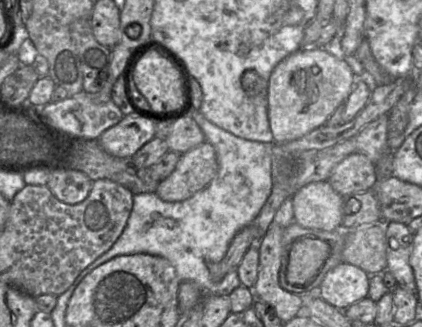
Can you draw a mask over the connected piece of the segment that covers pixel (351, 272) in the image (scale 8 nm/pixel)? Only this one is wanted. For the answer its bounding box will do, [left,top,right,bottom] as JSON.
[319,263,370,310]

